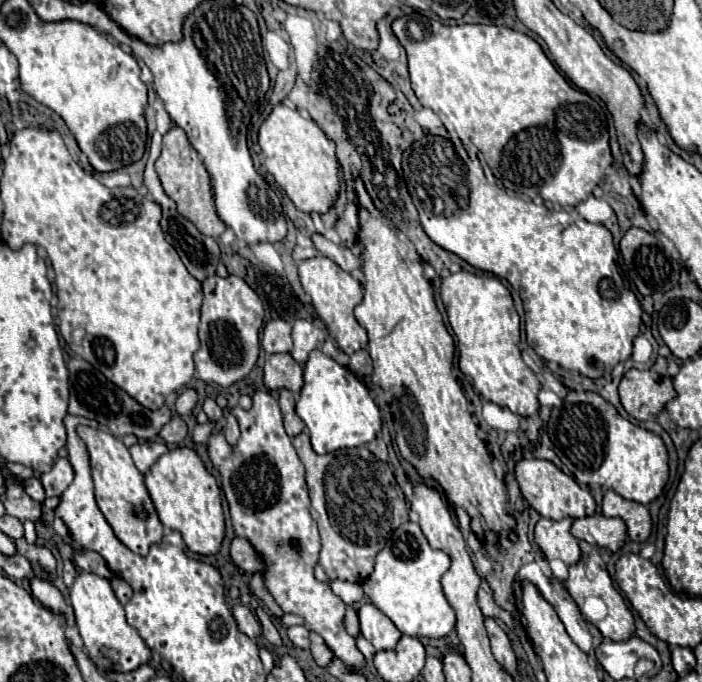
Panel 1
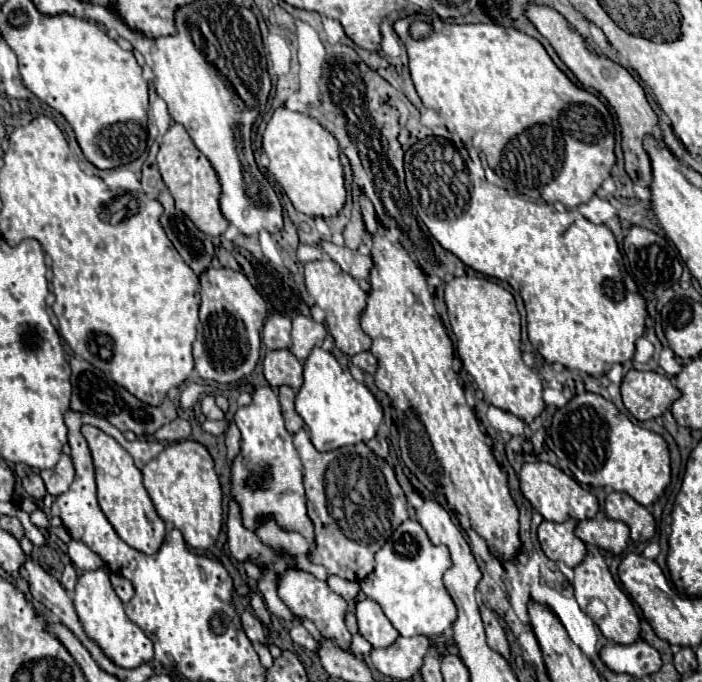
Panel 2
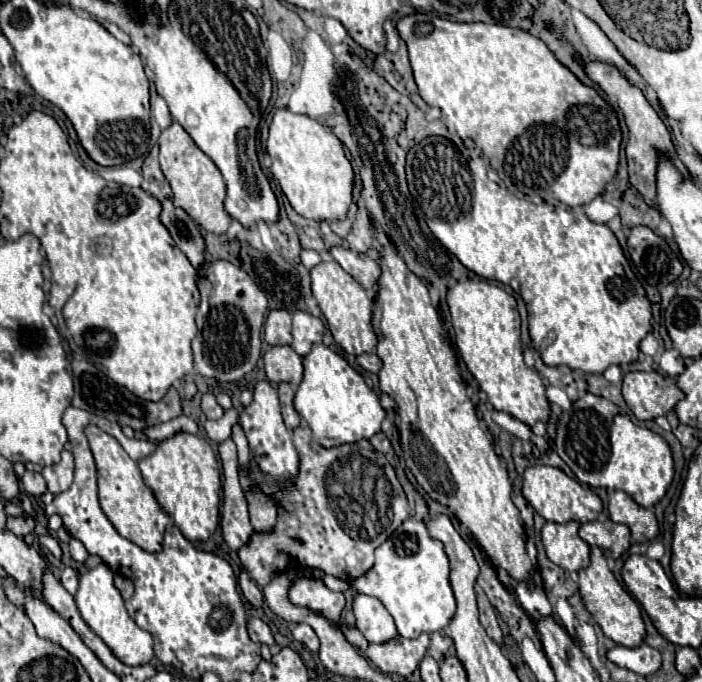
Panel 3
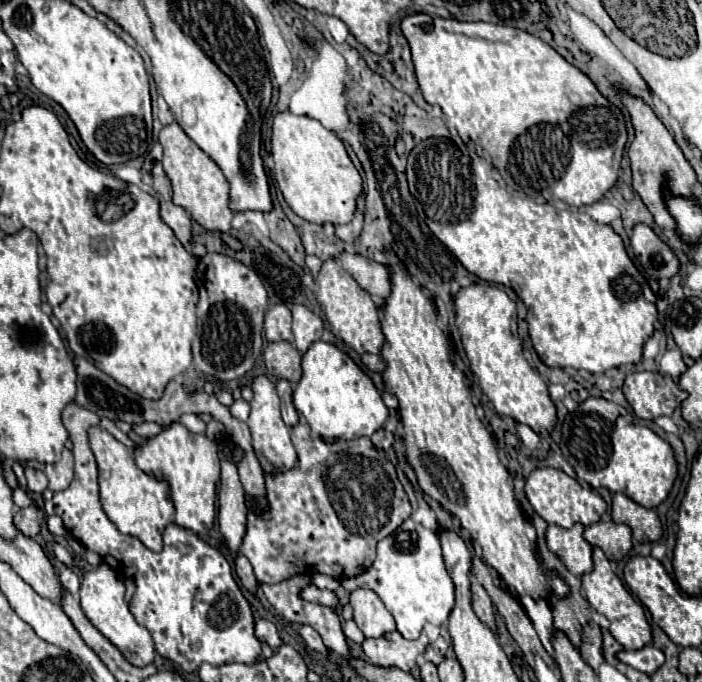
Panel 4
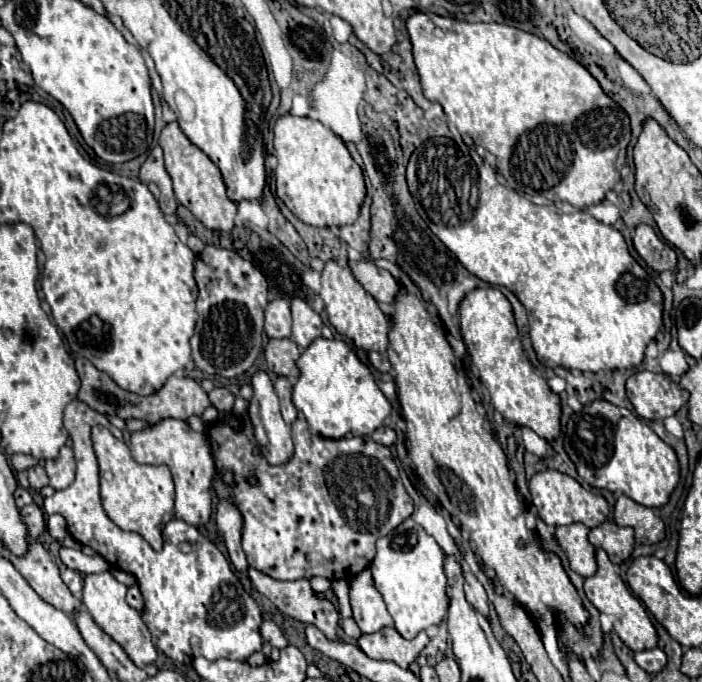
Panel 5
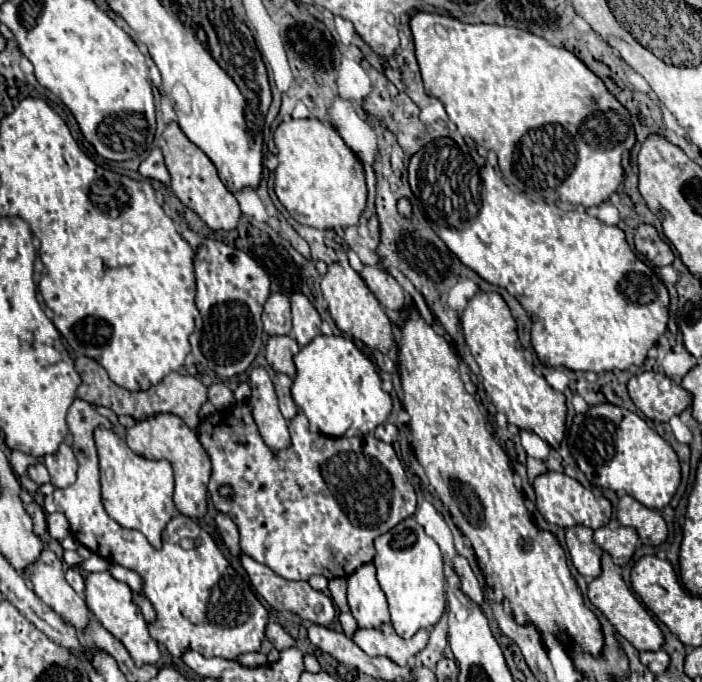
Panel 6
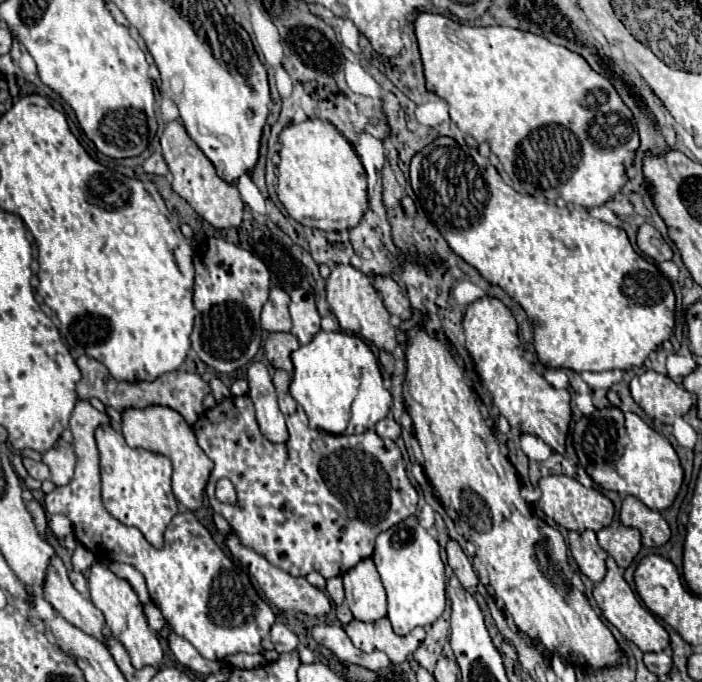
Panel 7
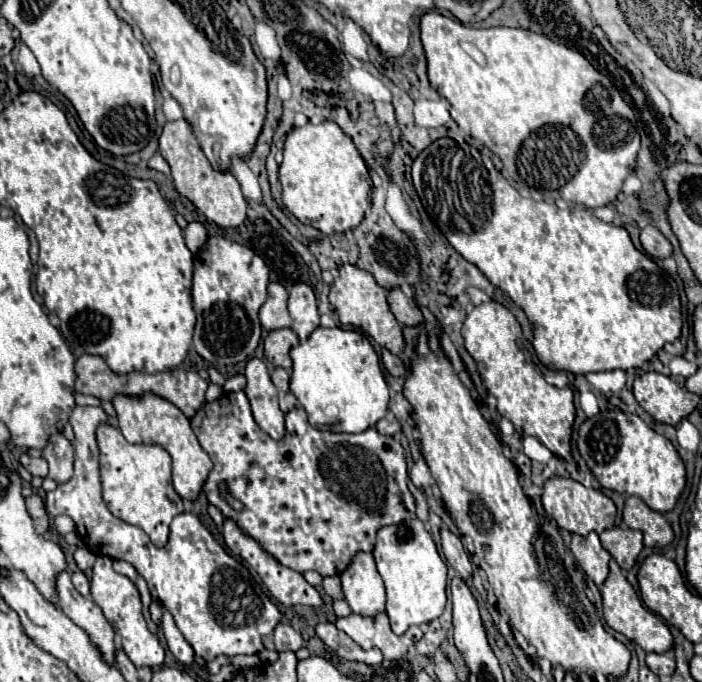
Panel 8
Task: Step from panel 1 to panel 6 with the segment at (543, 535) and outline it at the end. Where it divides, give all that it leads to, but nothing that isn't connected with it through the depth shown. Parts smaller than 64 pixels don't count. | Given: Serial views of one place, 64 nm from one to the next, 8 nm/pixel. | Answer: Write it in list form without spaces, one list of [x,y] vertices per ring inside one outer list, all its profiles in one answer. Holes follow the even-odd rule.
[[[576,526],[566,530],[566,546],[574,568],[584,578],[596,578],[602,572],[602,550],[592,538],[592,528]]]

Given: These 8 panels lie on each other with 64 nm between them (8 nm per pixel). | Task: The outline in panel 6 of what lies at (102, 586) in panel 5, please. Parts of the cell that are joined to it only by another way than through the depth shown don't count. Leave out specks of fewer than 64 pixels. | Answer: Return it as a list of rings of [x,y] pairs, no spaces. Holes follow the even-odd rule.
[[[108,570],[106,572],[92,572],[86,578],[86,604],[94,612],[96,620],[100,620],[100,624],[126,646],[126,650],[130,652],[136,666],[156,664],[160,660],[158,642],[150,636],[148,624],[144,620],[138,604],[134,602],[134,596],[132,596],[132,590],[128,584],[116,580]]]

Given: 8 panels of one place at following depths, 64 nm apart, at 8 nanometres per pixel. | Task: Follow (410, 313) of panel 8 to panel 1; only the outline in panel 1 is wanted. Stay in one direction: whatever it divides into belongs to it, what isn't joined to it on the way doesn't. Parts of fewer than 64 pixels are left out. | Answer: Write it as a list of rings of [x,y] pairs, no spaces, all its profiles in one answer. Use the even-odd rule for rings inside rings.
[[[320,234],[312,236],[312,242],[314,242],[314,246],[316,246],[324,256],[328,256],[330,260],[334,260],[342,270],[352,272],[352,270],[356,270],[356,268],[362,268],[360,256],[354,254],[350,248],[346,248],[346,246],[342,246],[342,244],[334,244],[334,242],[326,240],[326,238],[320,236]]]

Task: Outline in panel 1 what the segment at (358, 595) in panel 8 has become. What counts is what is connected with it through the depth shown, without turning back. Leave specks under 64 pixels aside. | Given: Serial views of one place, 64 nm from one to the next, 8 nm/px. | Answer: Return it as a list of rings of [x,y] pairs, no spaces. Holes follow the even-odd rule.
[[[362,604],[358,610],[360,618],[360,632],[362,636],[376,648],[376,650],[388,650],[394,648],[400,640],[400,630],[392,624],[392,620],[380,612],[374,604]]]

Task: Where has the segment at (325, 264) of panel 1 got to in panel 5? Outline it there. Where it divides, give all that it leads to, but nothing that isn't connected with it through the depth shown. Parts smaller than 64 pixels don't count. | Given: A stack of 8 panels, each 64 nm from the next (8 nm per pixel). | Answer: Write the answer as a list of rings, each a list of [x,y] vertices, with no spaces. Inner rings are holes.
[[[334,260],[326,262],[326,268],[322,272],[320,296],[322,296],[324,304],[326,304],[326,312],[328,312],[330,324],[336,328],[338,334],[350,338],[358,348],[364,348],[366,352],[376,350],[380,354],[386,354],[388,344],[390,344],[390,340],[388,340],[390,322],[382,314],[382,310],[378,308],[378,304],[372,298],[372,294],[368,294],[362,288],[362,284],[354,278],[354,274],[350,272],[348,266],[340,266]]]

